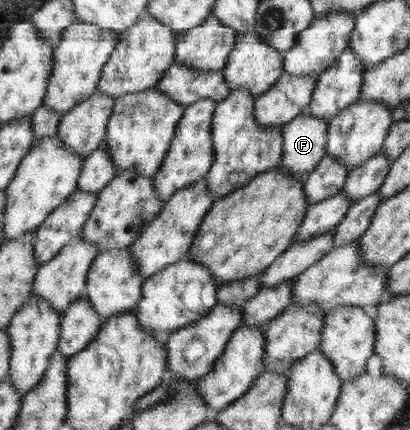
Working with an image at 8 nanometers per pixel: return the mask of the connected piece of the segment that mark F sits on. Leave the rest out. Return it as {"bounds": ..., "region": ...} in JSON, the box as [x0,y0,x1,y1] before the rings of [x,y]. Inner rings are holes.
{"bounds":[278,112,328,177],"region":[[[305,112],[285,123],[281,130],[283,154],[278,166],[294,177],[305,176],[314,171],[325,156],[328,119]]]}

